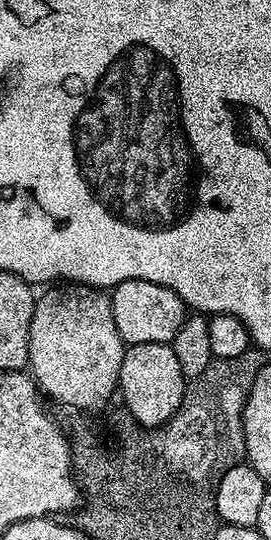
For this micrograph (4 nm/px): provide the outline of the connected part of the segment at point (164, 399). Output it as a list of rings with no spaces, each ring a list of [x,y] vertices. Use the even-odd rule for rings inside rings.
[[[144,342],[132,344],[125,349],[120,365],[118,388],[120,398],[126,403],[129,419],[144,428],[160,428],[168,423],[182,405],[187,379],[176,362],[176,354],[170,344]]]

